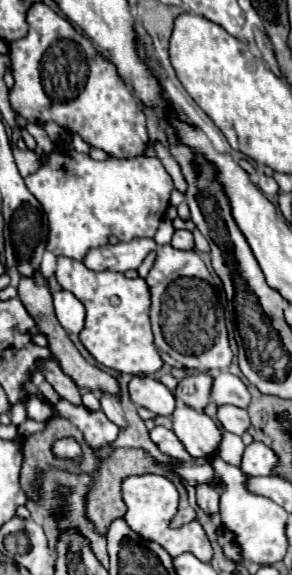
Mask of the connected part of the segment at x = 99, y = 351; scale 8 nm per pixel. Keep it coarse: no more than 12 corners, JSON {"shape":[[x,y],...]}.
{"shape":[[58,258],[56,280],[84,304],[80,342],[126,374],[162,368],[150,288]]}

